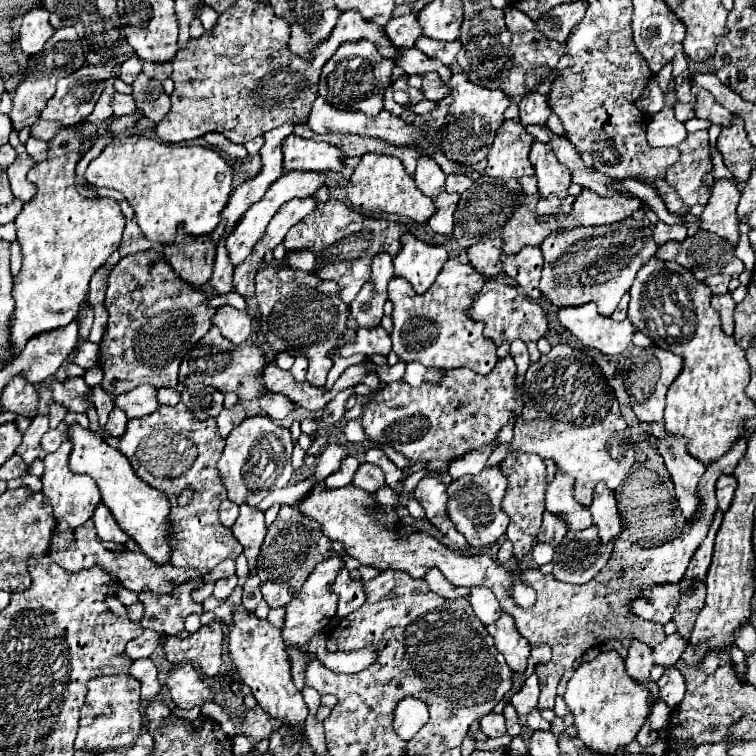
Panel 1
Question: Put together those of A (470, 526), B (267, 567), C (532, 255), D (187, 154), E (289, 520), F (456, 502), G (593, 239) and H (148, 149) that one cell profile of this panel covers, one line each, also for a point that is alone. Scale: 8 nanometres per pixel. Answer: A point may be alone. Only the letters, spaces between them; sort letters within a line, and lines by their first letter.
A F
B E
C
D H
G

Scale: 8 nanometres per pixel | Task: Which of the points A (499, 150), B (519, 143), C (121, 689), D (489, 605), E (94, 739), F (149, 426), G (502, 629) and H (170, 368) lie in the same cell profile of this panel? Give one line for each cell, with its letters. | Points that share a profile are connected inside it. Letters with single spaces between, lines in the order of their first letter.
A B
C E
D
F
G
H

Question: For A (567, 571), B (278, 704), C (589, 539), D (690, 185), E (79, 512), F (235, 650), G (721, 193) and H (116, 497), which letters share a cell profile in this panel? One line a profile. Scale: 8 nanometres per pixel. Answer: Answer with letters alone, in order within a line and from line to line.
A C
B F
D
E
G
H

